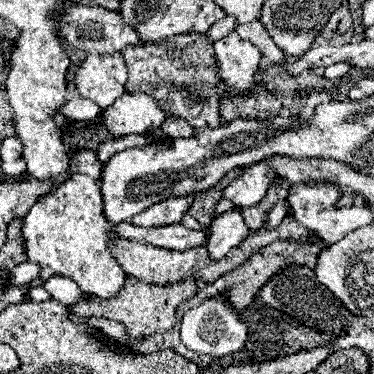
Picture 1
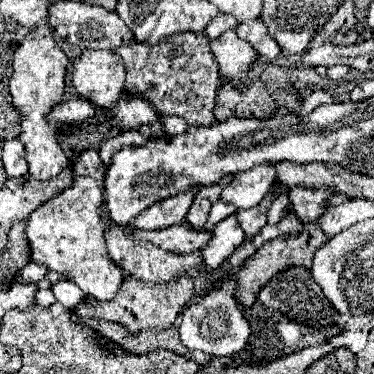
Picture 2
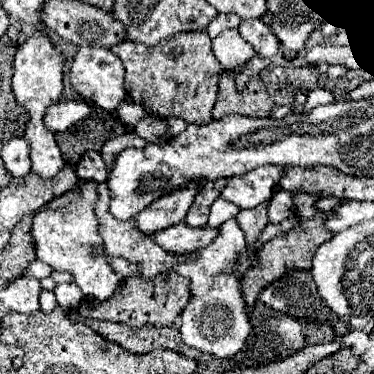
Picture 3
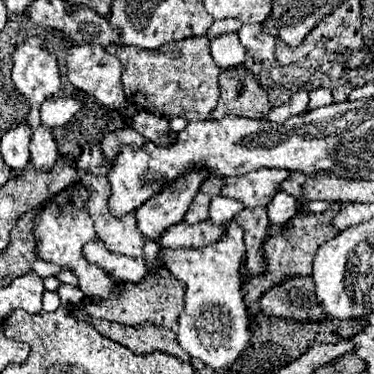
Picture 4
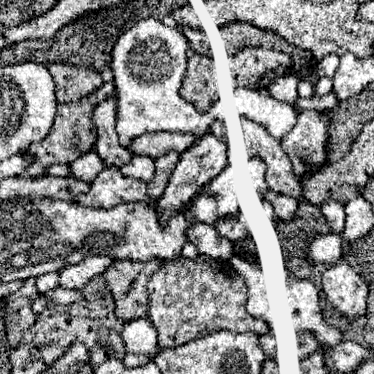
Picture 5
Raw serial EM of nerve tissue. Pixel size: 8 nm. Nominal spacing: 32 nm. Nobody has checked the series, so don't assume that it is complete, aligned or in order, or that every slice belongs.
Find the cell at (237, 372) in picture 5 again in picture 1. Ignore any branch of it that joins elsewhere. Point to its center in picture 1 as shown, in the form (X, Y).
(180, 3)

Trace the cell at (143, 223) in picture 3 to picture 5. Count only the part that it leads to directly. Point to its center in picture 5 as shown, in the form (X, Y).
(195, 167)

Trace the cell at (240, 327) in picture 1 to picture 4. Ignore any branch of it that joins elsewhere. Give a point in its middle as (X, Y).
(214, 329)

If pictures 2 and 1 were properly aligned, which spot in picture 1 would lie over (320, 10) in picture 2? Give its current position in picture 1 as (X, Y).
(318, 10)

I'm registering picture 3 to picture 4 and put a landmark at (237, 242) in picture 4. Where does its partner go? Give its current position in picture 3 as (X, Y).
(238, 243)

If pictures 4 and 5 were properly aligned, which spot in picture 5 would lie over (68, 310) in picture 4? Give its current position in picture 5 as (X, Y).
(311, 58)

